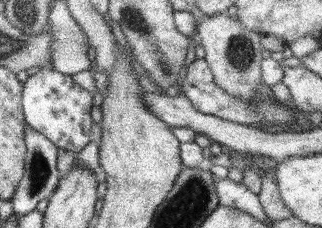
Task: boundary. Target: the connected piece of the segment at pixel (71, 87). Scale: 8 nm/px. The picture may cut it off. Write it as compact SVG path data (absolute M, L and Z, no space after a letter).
M43 66L23 83L22 106L25 121L58 148L76 153L95 137L96 126L91 119L93 96L93 93L76 84L71 75Z

